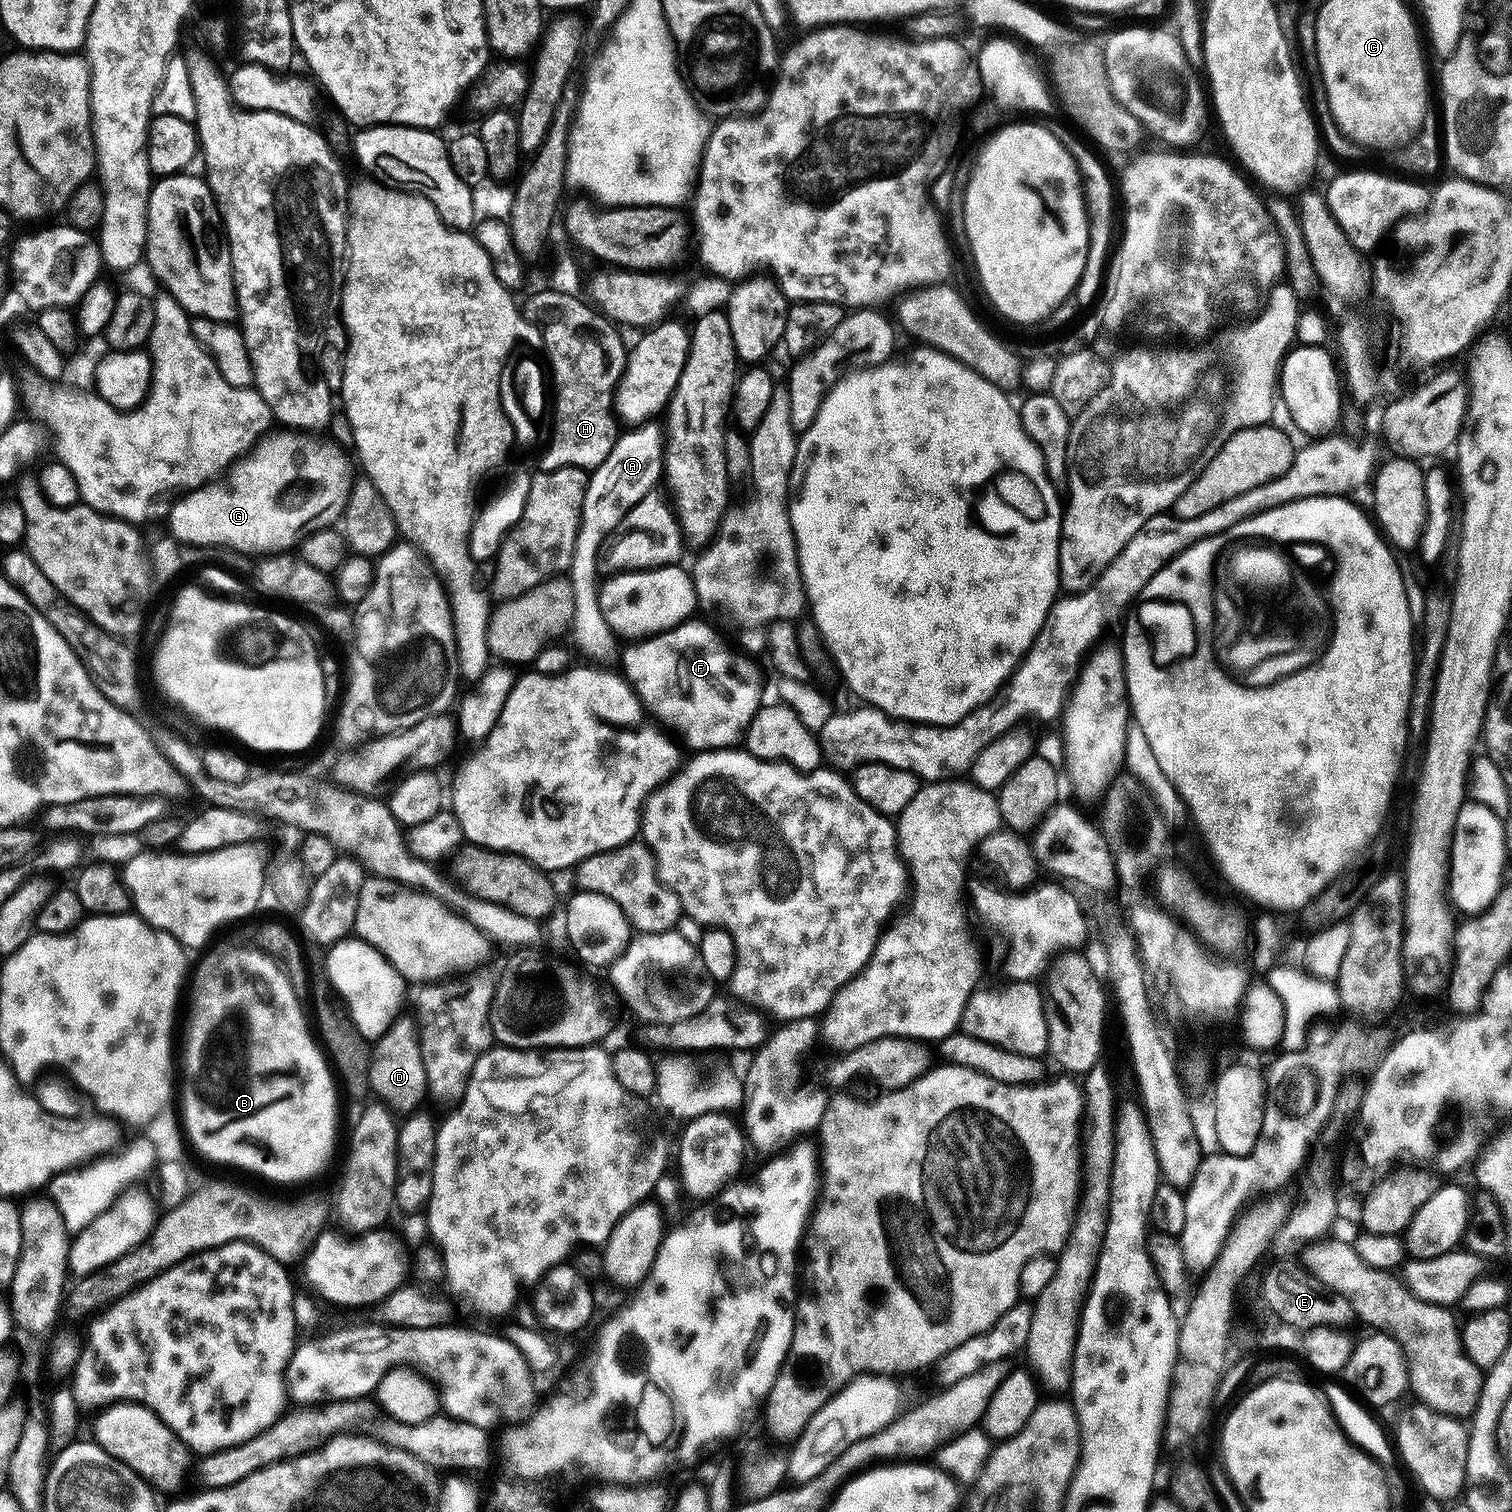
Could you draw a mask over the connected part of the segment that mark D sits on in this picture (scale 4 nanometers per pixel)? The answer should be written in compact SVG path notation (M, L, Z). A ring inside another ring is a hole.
M397 1019L386 1034L375 1041L372 1048L372 1061L368 1067L368 1086L379 1103L387 1106L393 1113L411 1114L421 1107L428 1096L428 1079L422 1066L422 1054L415 1023Z

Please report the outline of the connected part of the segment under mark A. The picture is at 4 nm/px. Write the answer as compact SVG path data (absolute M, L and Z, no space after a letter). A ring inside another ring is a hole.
M649 422L633 427L631 430L624 430L617 435L614 446L610 454L596 468L591 469L586 486L586 498L582 502L582 514L580 515L580 529L578 538L574 542L574 554L572 555L572 565L568 567L566 579L572 584L574 598L574 616L570 627L570 637L576 643L576 648L584 656L589 656L589 661L604 662L616 652L617 637L610 630L606 618L600 609L600 597L598 595L598 561L600 559L600 547L604 544L604 539L626 518L628 511L642 498L646 498L653 491L652 488L662 480L664 471L664 437L659 423Z

